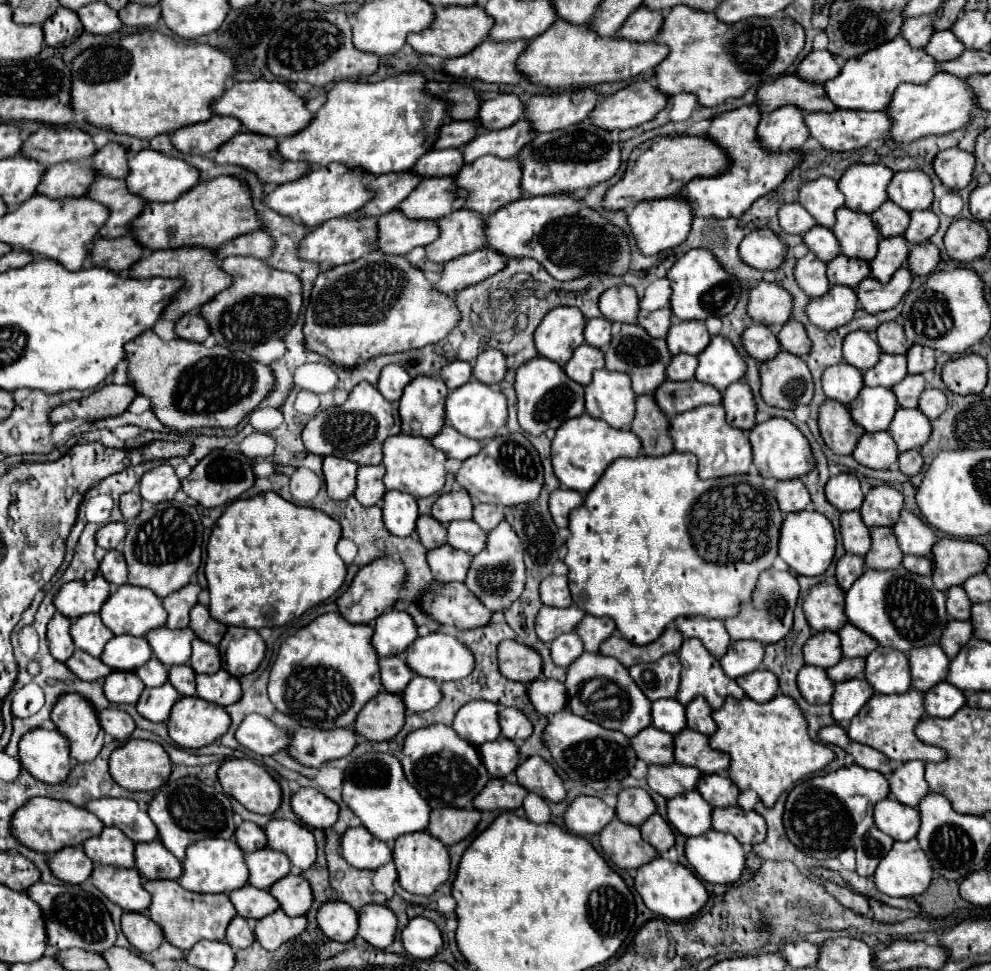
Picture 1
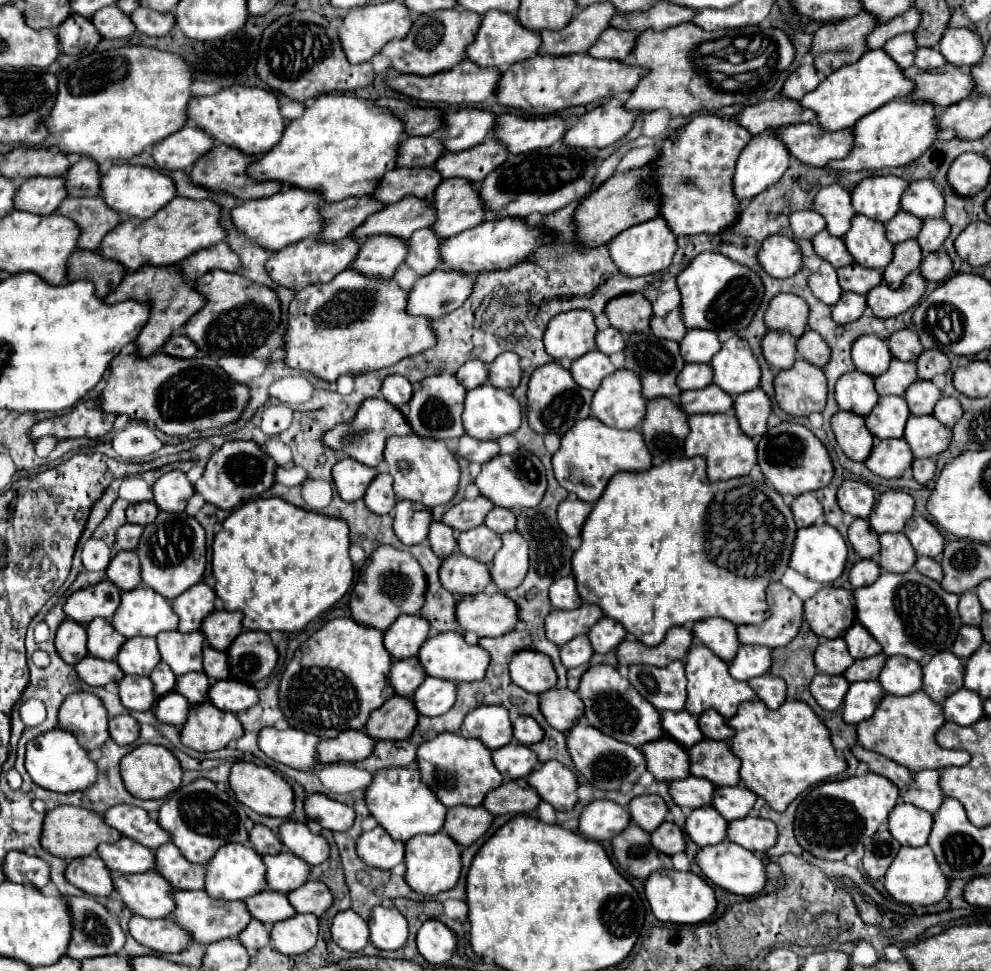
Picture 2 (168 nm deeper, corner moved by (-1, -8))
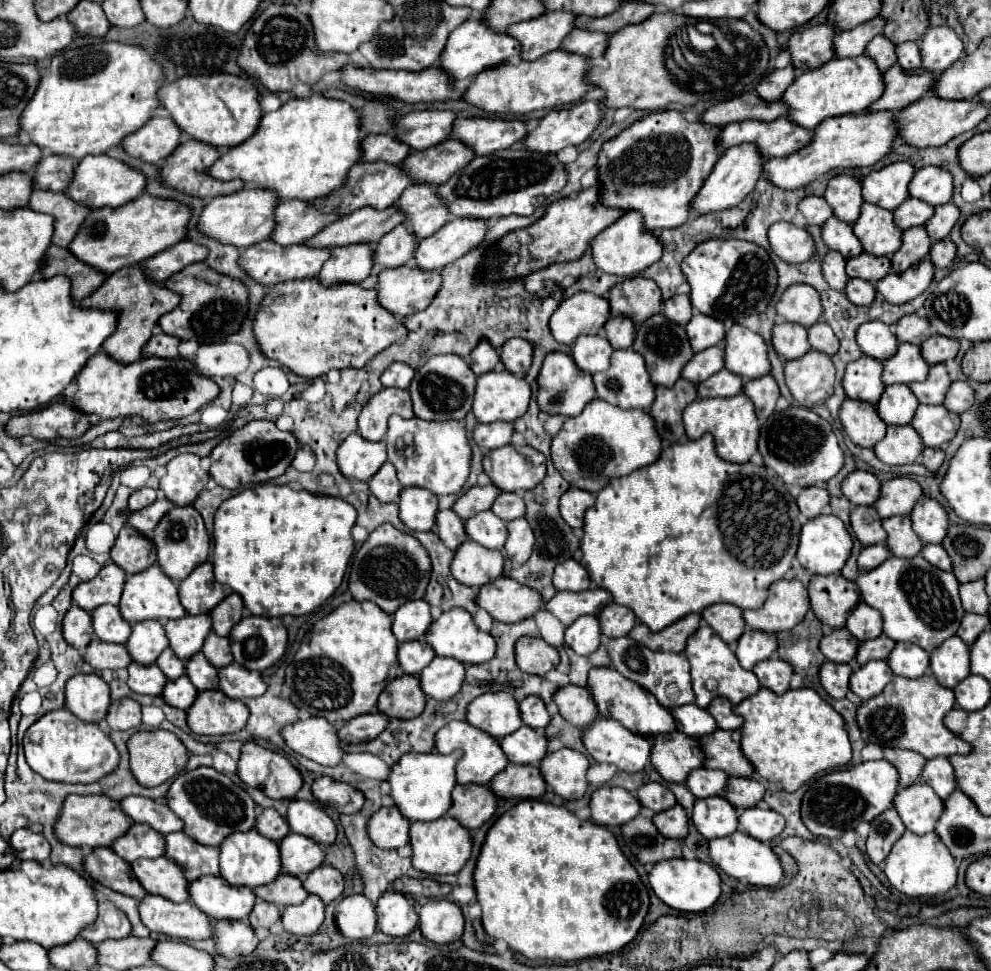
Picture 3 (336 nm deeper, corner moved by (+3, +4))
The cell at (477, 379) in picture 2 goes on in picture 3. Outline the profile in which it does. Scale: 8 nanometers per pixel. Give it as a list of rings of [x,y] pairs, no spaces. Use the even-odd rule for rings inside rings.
[[[480,342],[472,354],[470,354],[470,368],[476,376],[484,374],[484,372],[490,372],[494,368],[500,366],[500,354],[496,348],[492,348],[492,344],[488,342]]]

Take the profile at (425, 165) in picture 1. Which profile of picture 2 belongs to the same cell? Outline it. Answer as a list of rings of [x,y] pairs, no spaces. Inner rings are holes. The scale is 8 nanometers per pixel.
[[[394,168],[380,180],[372,196],[386,206],[410,194],[418,198],[428,198],[432,196],[440,180],[440,172],[436,172],[434,168]]]

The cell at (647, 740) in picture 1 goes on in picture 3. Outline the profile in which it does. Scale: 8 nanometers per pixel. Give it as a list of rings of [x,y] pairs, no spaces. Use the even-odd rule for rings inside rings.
[[[682,732],[660,734],[654,738],[652,764],[666,782],[684,784],[688,772],[704,766],[704,750],[696,738]]]

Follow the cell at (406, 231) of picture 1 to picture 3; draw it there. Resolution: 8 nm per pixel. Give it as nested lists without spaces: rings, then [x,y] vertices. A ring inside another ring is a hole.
[[[352,244],[348,248],[332,248],[330,258],[318,272],[322,286],[358,284],[370,276],[372,270],[372,248],[368,244]]]

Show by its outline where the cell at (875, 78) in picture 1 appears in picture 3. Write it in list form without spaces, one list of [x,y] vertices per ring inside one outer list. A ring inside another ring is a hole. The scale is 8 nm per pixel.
[[[856,56],[856,58],[832,58],[820,68],[806,70],[786,88],[780,102],[788,106],[788,120],[794,124],[814,130],[824,118],[828,116],[844,116],[844,114],[858,114],[864,112],[872,102],[880,98],[884,92],[882,74],[876,68],[874,60],[868,56]]]

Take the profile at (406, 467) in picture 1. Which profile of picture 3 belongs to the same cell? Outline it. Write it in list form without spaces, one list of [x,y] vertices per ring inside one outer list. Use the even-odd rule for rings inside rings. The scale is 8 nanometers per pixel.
[[[390,418],[390,428],[386,432],[388,462],[396,466],[398,480],[402,486],[426,488],[436,496],[458,494],[470,474],[472,448],[466,436],[464,422],[444,420],[444,422],[426,422],[420,418]]]

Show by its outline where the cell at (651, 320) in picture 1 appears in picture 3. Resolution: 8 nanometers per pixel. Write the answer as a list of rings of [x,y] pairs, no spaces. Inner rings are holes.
[[[676,294],[664,302],[664,316],[674,320],[676,324],[686,326],[686,322],[692,318],[692,314],[694,314],[694,310],[692,310],[692,302],[690,302],[688,294]]]

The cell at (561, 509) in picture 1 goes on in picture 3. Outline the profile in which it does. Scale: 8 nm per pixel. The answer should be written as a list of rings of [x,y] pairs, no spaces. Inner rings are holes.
[[[570,488],[560,498],[560,514],[570,528],[582,528],[584,526],[584,512],[590,506],[594,506],[594,502],[596,502],[594,494],[586,492],[586,490]]]

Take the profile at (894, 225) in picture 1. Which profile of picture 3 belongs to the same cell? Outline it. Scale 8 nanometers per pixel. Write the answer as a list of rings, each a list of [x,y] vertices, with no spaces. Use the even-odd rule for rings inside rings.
[[[908,198],[894,210],[894,222],[900,230],[908,230],[912,226],[924,226],[934,216],[934,208],[922,200]]]

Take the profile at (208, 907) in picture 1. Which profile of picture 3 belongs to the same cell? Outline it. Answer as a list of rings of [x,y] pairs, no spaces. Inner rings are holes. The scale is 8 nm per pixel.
[[[202,876],[190,884],[190,900],[208,916],[222,920],[244,920],[256,902],[246,886],[232,886],[222,876]]]

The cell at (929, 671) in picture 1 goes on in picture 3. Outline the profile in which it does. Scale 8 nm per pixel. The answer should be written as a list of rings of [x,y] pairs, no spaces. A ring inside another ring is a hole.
[[[960,636],[944,640],[944,644],[930,654],[930,670],[942,686],[954,688],[970,674],[970,648]]]

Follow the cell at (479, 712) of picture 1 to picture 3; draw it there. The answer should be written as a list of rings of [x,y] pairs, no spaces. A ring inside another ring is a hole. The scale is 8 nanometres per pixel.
[[[508,692],[478,696],[468,704],[466,720],[494,738],[504,738],[522,726],[518,702]]]

